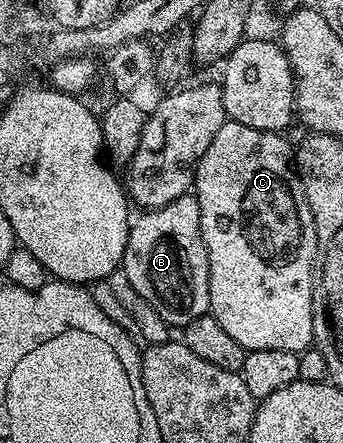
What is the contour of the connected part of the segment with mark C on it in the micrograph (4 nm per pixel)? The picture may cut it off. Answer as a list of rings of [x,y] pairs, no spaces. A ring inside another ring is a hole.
[[[226,121],[213,135],[213,143],[209,143],[209,151],[201,155],[201,159],[195,165],[193,174],[193,196],[197,199],[201,211],[201,235],[205,239],[205,247],[209,255],[209,310],[210,316],[225,327],[225,332],[237,339],[241,347],[248,351],[293,351],[304,353],[312,348],[315,336],[313,335],[313,311],[311,310],[311,288],[315,282],[317,258],[317,231],[313,223],[313,211],[309,211],[309,203],[305,199],[305,191],[301,187],[299,177],[295,174],[293,164],[293,145],[286,141],[283,133],[270,133],[269,131],[257,131],[253,127],[245,127],[236,121]]]

